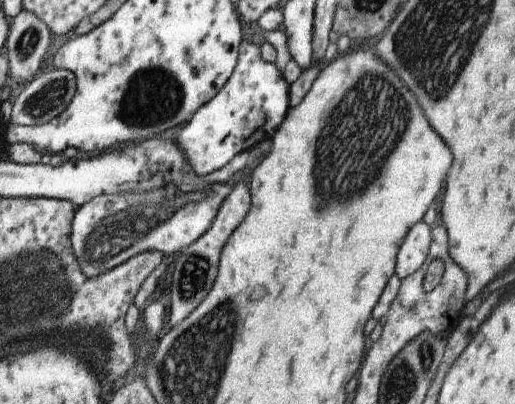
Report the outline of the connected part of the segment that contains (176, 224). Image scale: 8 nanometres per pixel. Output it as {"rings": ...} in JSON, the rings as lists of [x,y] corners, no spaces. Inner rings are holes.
{"rings":[[[199,177],[149,192],[95,196],[76,208],[71,222],[69,238],[81,272],[95,278],[147,250],[159,250],[167,256],[183,251],[209,230],[233,187],[227,182],[209,184]]]}

